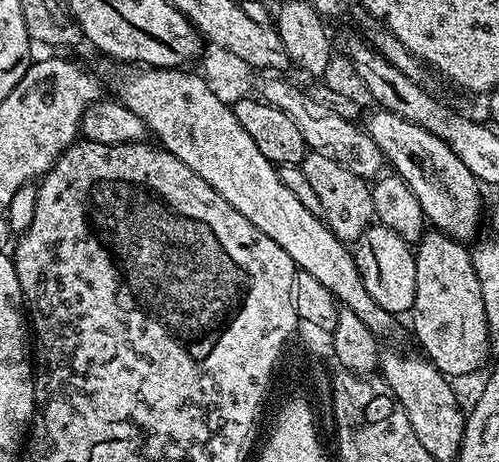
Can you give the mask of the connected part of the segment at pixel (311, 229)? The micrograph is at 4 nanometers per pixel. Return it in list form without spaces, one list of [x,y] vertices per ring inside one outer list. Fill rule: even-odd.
[[[126,65],[121,69],[123,71],[114,75],[113,94],[118,102],[132,109],[132,113],[136,113],[136,117],[144,121],[147,130],[159,139],[154,138],[163,148],[179,158],[184,165],[188,165],[192,172],[204,177],[204,181],[208,181],[208,185],[212,185],[212,189],[216,189],[216,193],[220,193],[220,197],[224,197],[224,201],[228,201],[232,209],[253,219],[258,233],[268,233],[268,237],[272,237],[272,241],[276,241],[276,245],[280,245],[280,249],[284,249],[284,253],[292,257],[298,271],[312,273],[312,277],[316,277],[316,281],[320,281],[324,289],[334,294],[342,307],[352,309],[352,313],[356,313],[356,317],[360,317],[360,321],[364,321],[364,325],[368,325],[374,335],[385,337],[397,333],[399,316],[376,305],[376,297],[372,297],[372,293],[364,289],[364,281],[358,272],[353,250],[336,238],[319,216],[308,213],[308,209],[300,205],[300,200],[292,194],[292,189],[288,189],[288,185],[280,181],[278,167],[270,163],[268,157],[260,153],[260,149],[256,149],[256,141],[252,141],[252,137],[248,137],[247,131],[240,126],[240,121],[236,121],[233,106],[220,101],[201,74],[194,72],[193,75],[190,69],[176,67]]]

